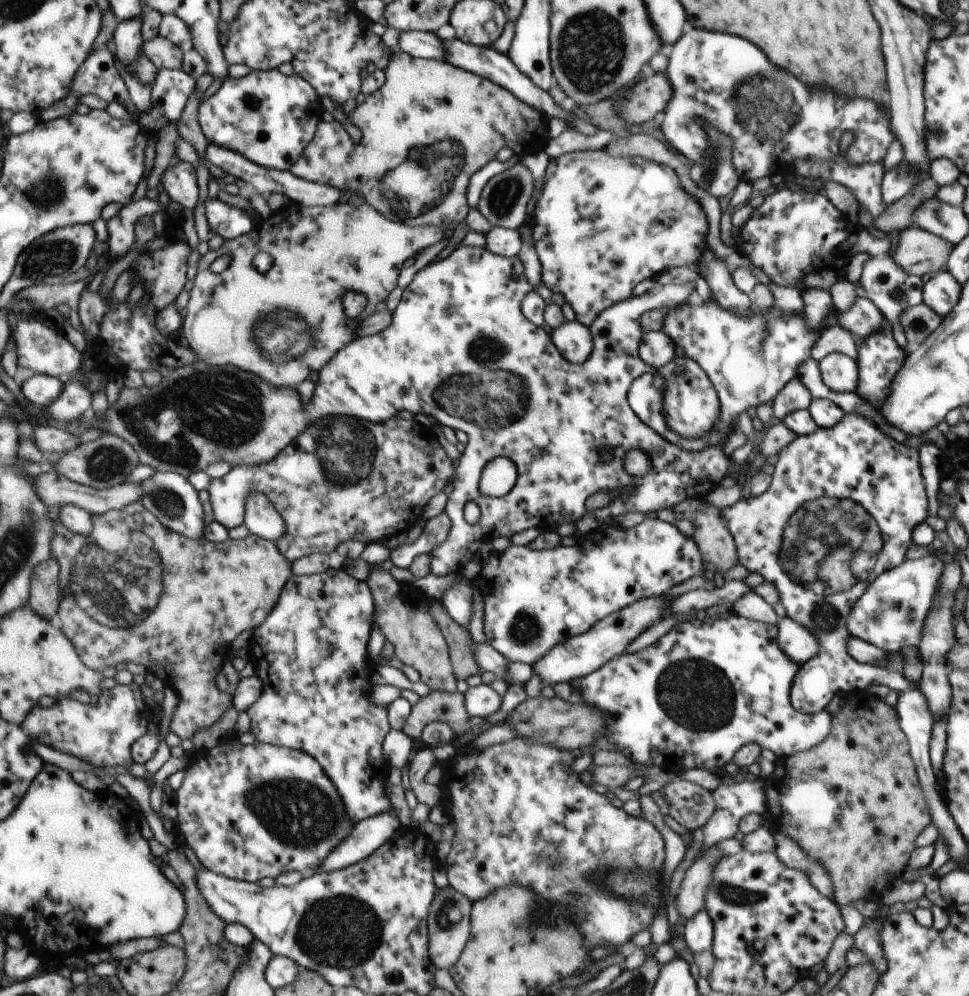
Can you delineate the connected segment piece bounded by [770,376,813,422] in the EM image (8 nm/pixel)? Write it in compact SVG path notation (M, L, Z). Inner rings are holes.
M799 377L789 380L780 388L775 398L770 402L772 415L782 422L783 418L790 412L806 409L813 398L809 391L799 381Z

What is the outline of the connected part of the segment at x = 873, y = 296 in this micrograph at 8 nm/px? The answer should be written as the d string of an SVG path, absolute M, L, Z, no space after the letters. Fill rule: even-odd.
M886 255L871 257L867 260L863 264L858 283L860 284L860 293L880 309L884 320L890 324L892 335L896 337L896 343L907 351L909 349L908 342L898 320L904 310L922 303L921 278L917 275L907 274L900 266L895 264L892 257Z

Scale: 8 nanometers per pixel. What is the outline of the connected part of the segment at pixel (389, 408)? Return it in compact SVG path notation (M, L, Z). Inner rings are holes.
M460 245L452 250L452 252L443 260L439 262L430 262L422 269L418 270L412 277L409 285L402 291L401 299L397 304L395 310L391 313L392 320L388 327L385 327L383 331L378 332L376 335L368 337L355 337L346 347L343 347L337 354L319 371L318 381L315 383L314 393L307 403L307 410L310 414L310 423L321 420L327 420L329 417L337 417L339 415L354 416L356 419L369 420L370 423L382 423L386 421L389 416L395 416L397 412L411 412L411 414L427 414L427 416L433 416L439 424L443 426L449 426L451 429L462 430L467 436L467 442L463 452L458 458L457 467L454 468L453 477L453 490L446 496L446 505L444 506L445 514L450 518L450 524L448 527L448 533L446 539L438 546L435 547L430 553L430 572L435 576L445 576L445 574L459 573L465 562L471 561L473 554L477 552L477 549L481 544L485 542L492 542L497 537L507 537L508 539L515 532L521 532L521 530L527 530L527 528L538 527L541 530L541 526L558 526L560 524L575 524L579 519L585 516L586 502L591 494L595 494L597 491L617 491L618 496L613 499L605 508L597 509L592 512L592 517L596 520L597 527L610 527L613 525L612 518L615 516L621 516L626 512L641 512L641 514L649 514L649 512L657 512L657 510L663 510L663 508L670 508L681 500L687 500L687 498L693 498L693 500L699 500L705 502L705 496L709 496L709 492L717 492L717 488L721 488L721 480L725 480L725 476L729 476L729 468L733 468L733 456L729 455L729 448L725 448L724 443L717 443L714 445L707 445L700 451L688 451L677 445L672 445L669 441L666 441L661 435L657 434L648 425L644 425L635 413L628 406L626 399L626 392L628 386L632 380L637 377L641 377L644 374L659 374L665 378L665 392L663 392L663 410L665 410L665 422L667 426L675 431L678 435L685 438L692 439L700 437L705 433L708 433L713 426L713 422L718 415L718 398L713 388L713 385L706 378L705 373L701 370L701 367L689 357L679 356L673 357L668 363L662 365L657 370L650 367L646 363L643 363L637 355L637 346L639 340L641 340L641 328L640 328L640 316L644 312L650 311L656 308L665 307L677 307L690 299L694 299L694 285L693 282L683 285L661 285L655 283L655 285L639 296L630 296L627 300L619 301L612 304L605 310L602 310L593 320L591 326L594 327L594 342L593 350L587 359L583 363L571 363L569 360L561 356L559 350L555 350L556 346L551 344L551 339L541 327L531 324L520 311L520 302L523 297L532 289L532 285L528 283L526 276L524 275L524 265L519 258L515 257L502 257L494 255L485 249L479 247L470 247L469 245ZM514 274L516 280L510 280L509 276ZM680 366L683 373L680 376L675 374L675 368ZM604 448L610 448L611 460L608 463L599 464L597 460L597 454ZM629 449L637 449L642 453L645 453L650 460L650 467L647 472L642 475L631 476L625 472L623 466L624 454ZM495 457L507 457L513 461L515 465L518 477L516 478L513 488L502 497L486 497L479 492L478 480L485 466L490 460ZM623 487L629 487L630 490L627 493L622 492ZM471 500L475 502L480 510L479 521L474 525L468 524L463 519L463 504Z

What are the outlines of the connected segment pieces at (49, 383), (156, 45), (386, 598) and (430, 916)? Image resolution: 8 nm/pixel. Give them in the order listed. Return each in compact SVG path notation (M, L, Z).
M37 374L21 385L26 400L41 409L52 405L64 390L64 383L58 377Z
M160 34L157 38L145 42L143 46L143 54L147 55L159 70L183 68L184 53L179 45Z
M380 565L371 566L372 571L366 583L372 589L372 595L375 597L377 626L381 630L384 640L393 644L397 660L417 670L420 674L420 681L431 691L455 692L457 679L452 671L449 651L436 622L429 614L430 608L422 605L416 612L413 612L403 598L399 582L380 568Z
M449 885L431 899L427 913L428 957L435 968L448 968L456 964L471 936L470 912L472 902Z

